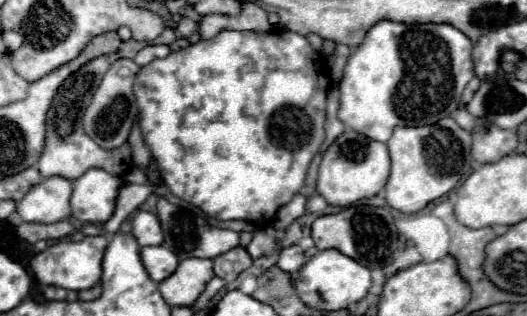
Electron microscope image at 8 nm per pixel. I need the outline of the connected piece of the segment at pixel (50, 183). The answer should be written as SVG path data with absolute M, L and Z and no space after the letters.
M48 177L28 191L16 211L26 223L56 223L70 217L70 195L70 179Z

